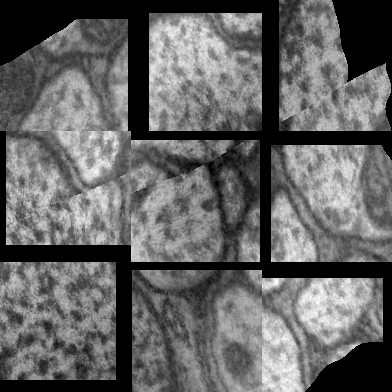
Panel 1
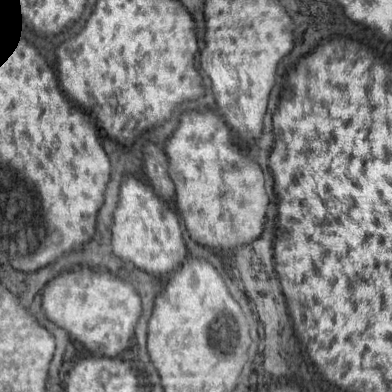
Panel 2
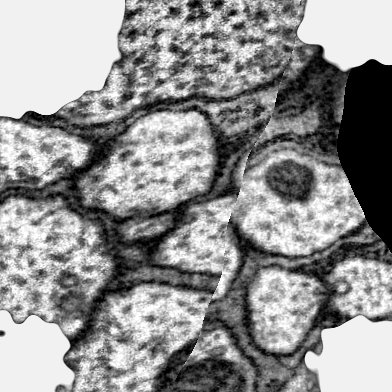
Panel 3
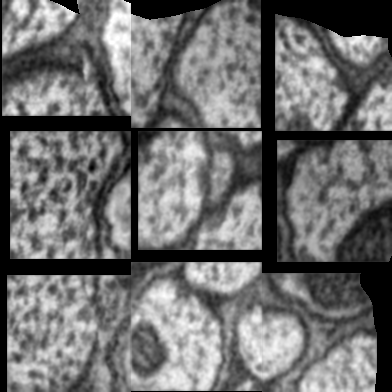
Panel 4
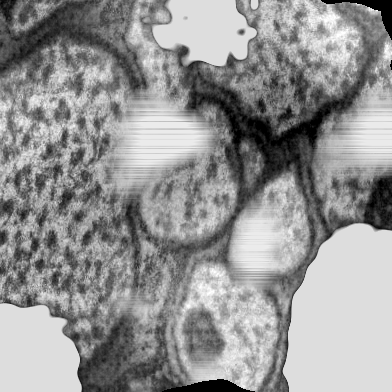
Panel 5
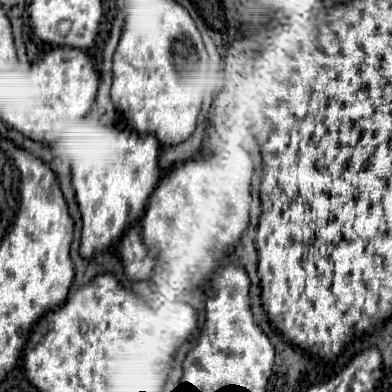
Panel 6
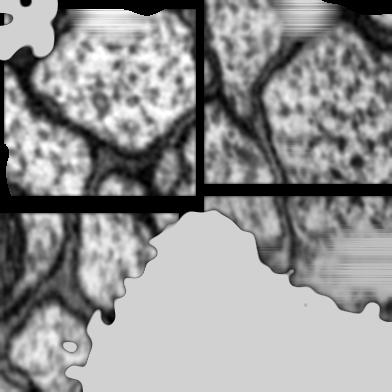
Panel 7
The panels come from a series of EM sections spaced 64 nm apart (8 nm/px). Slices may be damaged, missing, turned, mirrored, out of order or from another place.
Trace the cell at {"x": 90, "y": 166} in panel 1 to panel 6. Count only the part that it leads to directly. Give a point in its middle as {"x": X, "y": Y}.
{"x": 227, "y": 376}

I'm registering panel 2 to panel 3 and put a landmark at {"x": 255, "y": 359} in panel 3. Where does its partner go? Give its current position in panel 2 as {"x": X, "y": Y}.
{"x": 41, "y": 268}

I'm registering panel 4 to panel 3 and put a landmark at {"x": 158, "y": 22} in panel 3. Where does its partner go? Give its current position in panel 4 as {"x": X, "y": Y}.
{"x": 25, "y": 245}

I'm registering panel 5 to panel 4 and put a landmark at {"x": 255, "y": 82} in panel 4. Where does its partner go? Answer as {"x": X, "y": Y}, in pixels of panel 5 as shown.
{"x": 286, "y": 64}

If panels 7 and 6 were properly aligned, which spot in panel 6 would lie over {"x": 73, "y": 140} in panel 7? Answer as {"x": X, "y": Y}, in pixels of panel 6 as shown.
{"x": 55, "y": 298}

